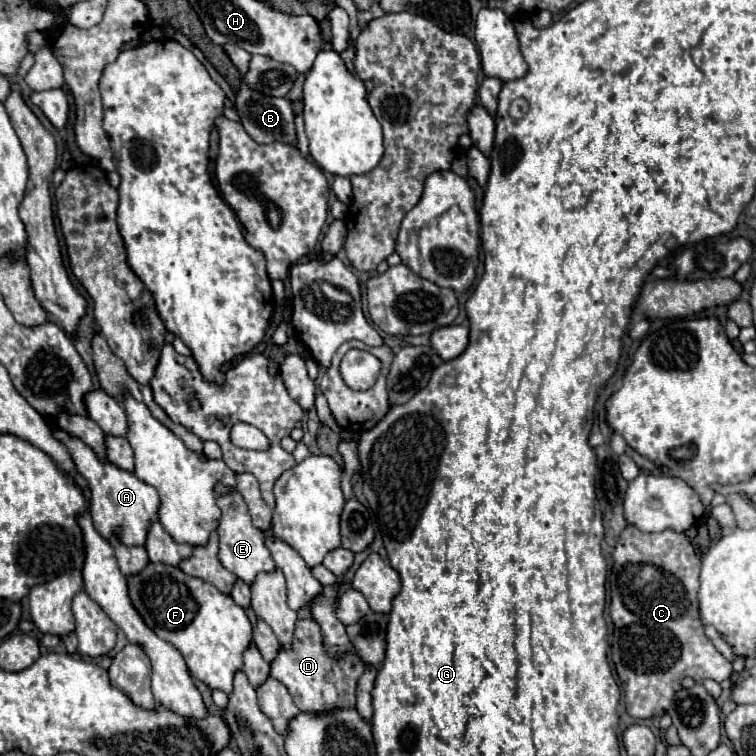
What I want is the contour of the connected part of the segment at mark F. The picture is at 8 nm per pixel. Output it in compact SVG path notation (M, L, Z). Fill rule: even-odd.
M151 561L143 571L127 577L127 591L145 625L183 653L191 677L207 683L211 689L231 691L233 673L243 667L241 653L253 637L253 627L243 607L231 595L223 595L215 585L183 573L179 567Z

